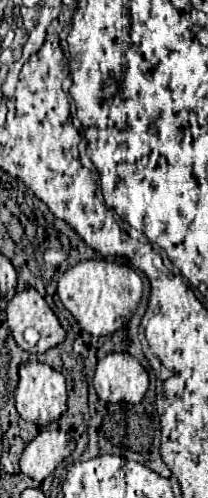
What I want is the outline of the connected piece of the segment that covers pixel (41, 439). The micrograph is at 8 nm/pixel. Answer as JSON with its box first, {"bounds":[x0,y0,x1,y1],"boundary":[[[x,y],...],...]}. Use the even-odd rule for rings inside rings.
{"bounds":[20,429,76,481],"boundary":[[[44,429],[26,445],[20,457],[20,469],[24,475],[42,481],[74,451],[74,447],[76,443],[68,433]]]}

